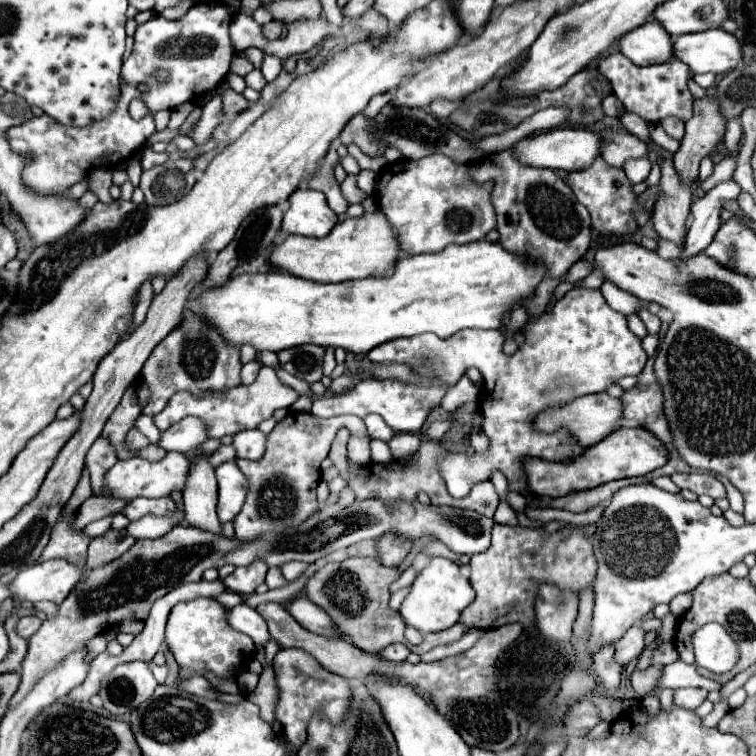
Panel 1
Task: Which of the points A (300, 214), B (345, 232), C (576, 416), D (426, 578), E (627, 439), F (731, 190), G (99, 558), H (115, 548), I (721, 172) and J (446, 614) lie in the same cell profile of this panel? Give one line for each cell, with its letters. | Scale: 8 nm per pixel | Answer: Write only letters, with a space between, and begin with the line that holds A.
A
B
C
D J
E
F
G H
I

